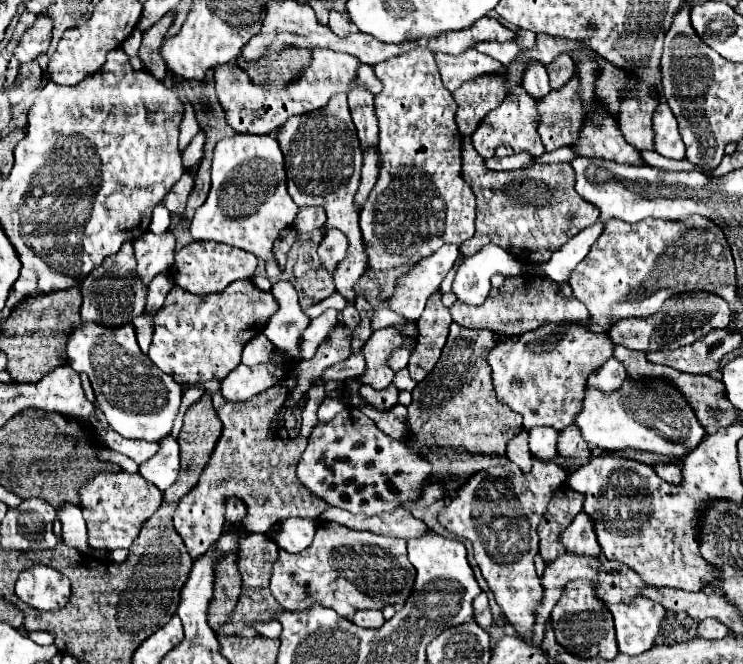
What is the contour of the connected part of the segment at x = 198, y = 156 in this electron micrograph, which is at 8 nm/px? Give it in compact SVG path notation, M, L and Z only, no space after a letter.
M198 131L196 137L190 141L190 145L184 149L182 153L182 163L186 171L196 171L198 165L204 159L204 143L206 143L206 135L204 131Z

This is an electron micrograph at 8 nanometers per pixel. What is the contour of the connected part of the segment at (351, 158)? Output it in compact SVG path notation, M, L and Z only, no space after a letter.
M336 93L326 107L302 115L290 117L286 125L282 125L276 133L280 149L286 159L288 173L288 193L298 207L318 205L326 211L326 223L322 227L322 235L330 229L340 229L348 239L348 251L344 261L340 261L334 269L336 289L354 299L354 283L368 269L368 255L362 243L362 231L358 225L358 209L354 205L354 195L360 183L360 167L362 167L362 149L350 119L346 93Z

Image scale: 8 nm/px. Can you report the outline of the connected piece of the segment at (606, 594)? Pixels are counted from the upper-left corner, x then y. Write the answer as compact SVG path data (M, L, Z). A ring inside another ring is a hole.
M602 559L598 567L598 579L594 581L594 589L598 597L606 603L628 603L634 597L640 597L640 589L648 587L644 579L630 571L626 565Z

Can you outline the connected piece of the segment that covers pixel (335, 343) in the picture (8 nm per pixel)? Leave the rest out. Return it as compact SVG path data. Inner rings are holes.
M338 319L332 335L328 335L328 343L320 345L314 359L302 361L302 363L296 365L296 369L300 369L297 372L297 387L286 401L288 407L294 407L307 394L311 387L310 377L318 377L318 373L324 371L326 367L336 365L336 363L344 361L346 357L350 357L350 353L352 353L352 349L350 349L352 331L342 329L342 325L344 325L344 321Z

